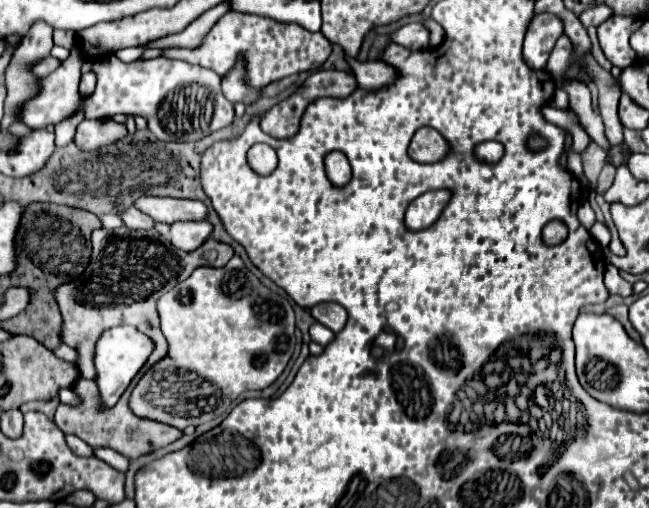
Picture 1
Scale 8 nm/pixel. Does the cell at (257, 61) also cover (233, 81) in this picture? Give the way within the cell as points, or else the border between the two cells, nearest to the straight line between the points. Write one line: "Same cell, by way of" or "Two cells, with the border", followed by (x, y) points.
Two cells, with the border (221, 77), (224, 77), (230, 71), (230, 68), (235, 64), (237, 55), (242, 53), (247, 60), (247, 81), (253, 87), (263, 87), (265, 89)

